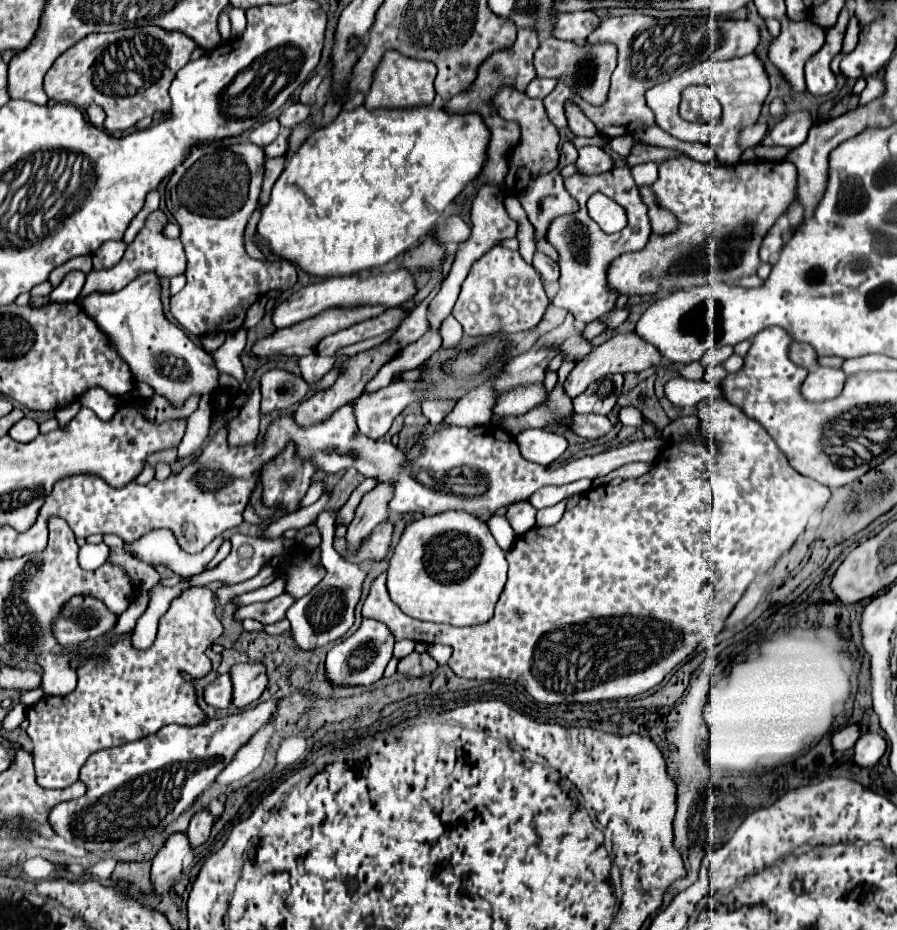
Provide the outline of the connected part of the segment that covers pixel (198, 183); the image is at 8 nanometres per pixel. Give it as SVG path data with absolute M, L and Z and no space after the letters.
M206 144L194 148L188 160L174 170L166 186L166 206L180 224L180 240L188 258L186 266L186 286L172 296L170 312L178 324L194 334L206 336L210 332L232 334L242 328L246 308L264 294L278 290L286 292L296 284L296 268L284 260L256 260L244 250L244 226L254 212L264 180L264 152L262 148L246 144Z

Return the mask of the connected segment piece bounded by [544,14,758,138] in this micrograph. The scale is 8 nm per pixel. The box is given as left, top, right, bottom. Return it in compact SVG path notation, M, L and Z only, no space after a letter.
M634 14L634 16L602 20L600 28L588 36L586 44L600 44L600 42L610 42L618 50L618 66L612 74L608 100L602 106L594 106L584 98L582 100L576 98L576 92L564 80L558 80L556 88L544 98L544 106L552 124L556 124L556 128L564 128L566 126L564 102L572 98L576 104L582 104L584 114L594 122L594 126L602 136L614 138L614 136L632 134L642 124L654 124L654 114L646 106L644 98L648 88L652 88L660 80L668 80L692 68L694 64L712 58L716 48L720 48L720 60L732 60L750 54L758 44L758 26L746 20L732 22L716 16L680 16L680 18L658 20L652 16Z

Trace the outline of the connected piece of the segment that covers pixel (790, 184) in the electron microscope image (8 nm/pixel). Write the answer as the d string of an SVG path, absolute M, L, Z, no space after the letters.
M678 156L660 164L660 176L652 188L658 196L658 204L672 210L678 216L680 226L674 234L668 236L652 234L644 250L622 254L610 264L608 282L610 288L620 294L666 294L674 288L690 288L694 284L708 282L728 282L730 278L756 274L760 266L758 250L764 234L796 198L796 168L790 162L738 162L734 166L714 166L696 162L688 156Z

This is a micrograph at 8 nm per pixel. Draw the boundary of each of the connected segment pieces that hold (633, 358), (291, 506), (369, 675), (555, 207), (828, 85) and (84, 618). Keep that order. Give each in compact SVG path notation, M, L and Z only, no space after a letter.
M634 332L632 334L618 334L618 336L610 338L610 340L606 340L602 346L594 348L586 358L582 358L574 366L574 370L570 372L570 376L564 382L564 392L570 398L576 398L588 388L588 384L592 384L594 380L598 380L598 378L602 378L606 374L614 374L614 372L620 372L620 374L624 374L624 372L642 372L642 370L646 370L650 366L660 364L660 360L662 358L654 350L654 346L646 344L644 340L638 340L638 336L634 336Z
M288 442L284 450L262 468L262 504L282 508L286 514L300 510L300 502L314 476L312 460L302 460L296 444Z
M364 618L362 626L346 640L336 644L326 656L326 682L332 686L372 686L382 678L386 664L392 658L394 636L384 624Z
M556 166L552 172L538 176L518 196L530 222L534 224L536 236L542 238L546 234L550 220L554 220L554 216L578 210L576 200L564 188L564 178L560 176L560 170L562 168Z
M844 8L838 16L836 26L826 30L826 42L816 52L814 58L806 62L806 86L812 96L826 96L836 88L836 74L830 68L832 58L842 50L842 38L848 24L848 8Z
M74 596L62 610L62 616L58 616L58 624L54 624L54 628L58 642L66 648L104 636L114 628L114 624L116 616L112 612L106 612L98 600Z

